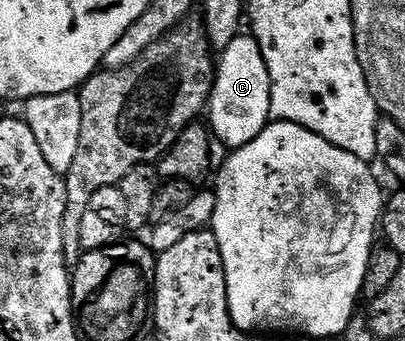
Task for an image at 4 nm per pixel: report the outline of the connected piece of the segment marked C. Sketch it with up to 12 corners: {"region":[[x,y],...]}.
{"region":[[257,39],[220,51],[208,125],[228,148],[271,119],[271,76]]}

